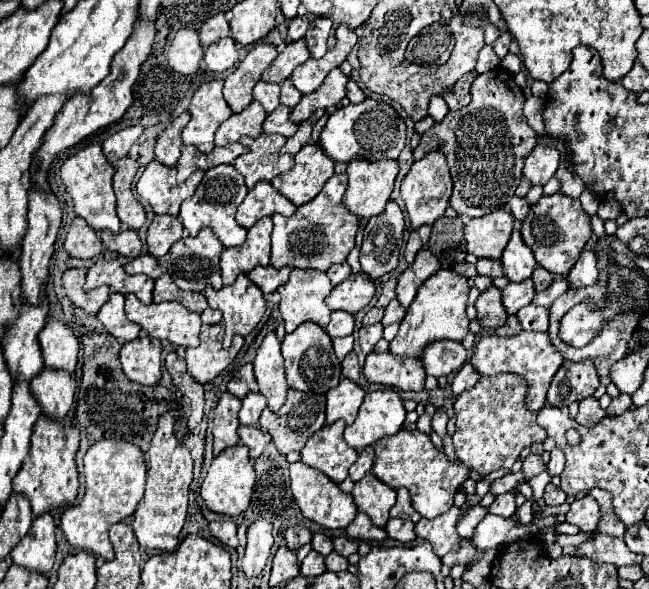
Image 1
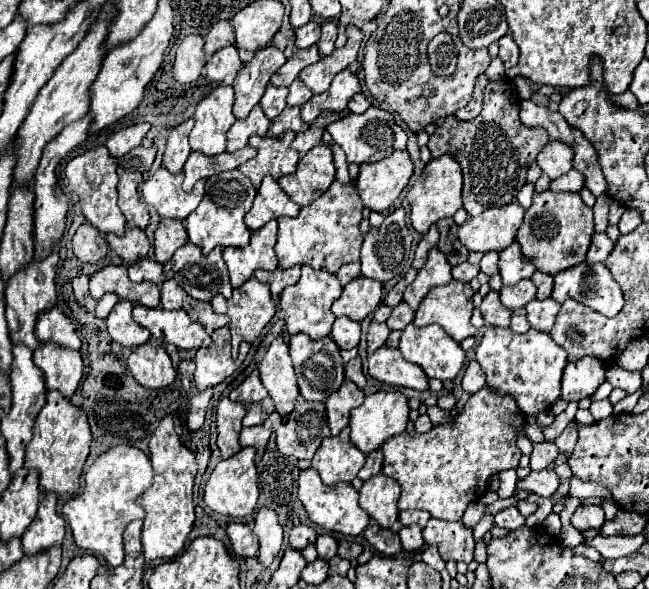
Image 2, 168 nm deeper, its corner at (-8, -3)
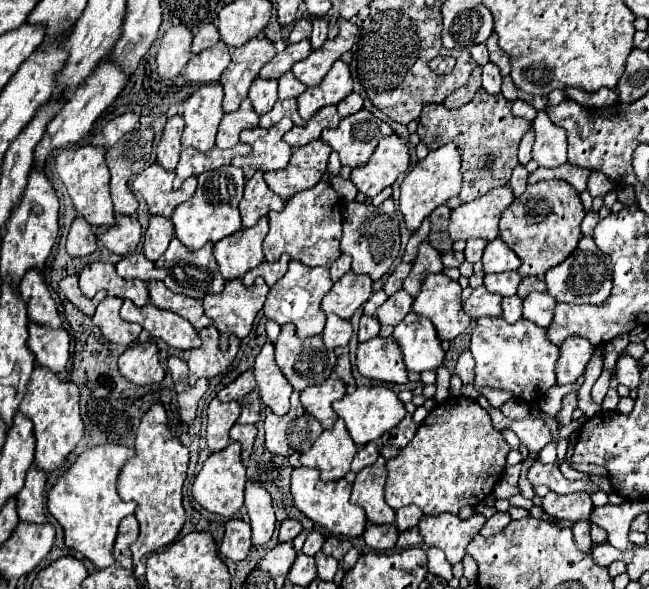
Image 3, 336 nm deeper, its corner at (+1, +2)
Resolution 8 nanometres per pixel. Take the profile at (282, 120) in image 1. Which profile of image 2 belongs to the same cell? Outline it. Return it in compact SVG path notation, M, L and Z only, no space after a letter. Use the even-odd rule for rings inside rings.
M286 107L286 109L270 123L268 135L270 135L270 137L280 137L280 135L284 135L286 131L300 133L300 131L306 131L306 129L308 129L308 125L300 119L300 107Z

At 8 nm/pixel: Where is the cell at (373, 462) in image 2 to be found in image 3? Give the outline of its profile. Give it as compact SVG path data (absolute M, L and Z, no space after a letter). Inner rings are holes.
M375 442L365 444L365 446L363 446L363 448L357 452L357 456L353 458L351 470L357 474L357 472L361 472L365 466L375 464L375 462L377 462L377 458L379 458L379 446L377 446Z

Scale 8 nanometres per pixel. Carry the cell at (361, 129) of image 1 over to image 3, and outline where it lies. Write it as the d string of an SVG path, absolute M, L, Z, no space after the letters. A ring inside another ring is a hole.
M363 108L357 114L343 118L337 128L323 130L321 140L325 140L339 154L343 166L357 168L365 166L379 140L391 132L393 128L387 122Z

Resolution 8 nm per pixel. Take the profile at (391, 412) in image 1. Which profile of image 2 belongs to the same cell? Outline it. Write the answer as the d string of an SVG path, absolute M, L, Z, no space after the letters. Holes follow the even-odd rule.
M378 391L366 397L366 401L356 407L350 415L350 441L364 453L370 455L376 451L386 439L400 435L408 425L408 399L400 391Z

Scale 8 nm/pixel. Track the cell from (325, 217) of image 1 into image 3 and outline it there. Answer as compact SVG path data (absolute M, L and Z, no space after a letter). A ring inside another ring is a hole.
M321 180L317 186L297 192L285 202L285 210L271 212L269 232L263 242L263 254L267 262L277 262L281 254L289 254L293 260L303 262L305 266L329 266L341 256L341 222L343 222L343 204L337 192L327 180Z

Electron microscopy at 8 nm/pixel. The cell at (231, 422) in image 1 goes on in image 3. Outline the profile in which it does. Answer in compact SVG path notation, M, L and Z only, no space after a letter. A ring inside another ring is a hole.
M211 400L207 408L207 446L211 452L219 452L229 444L229 430L237 422L241 406L237 402Z

